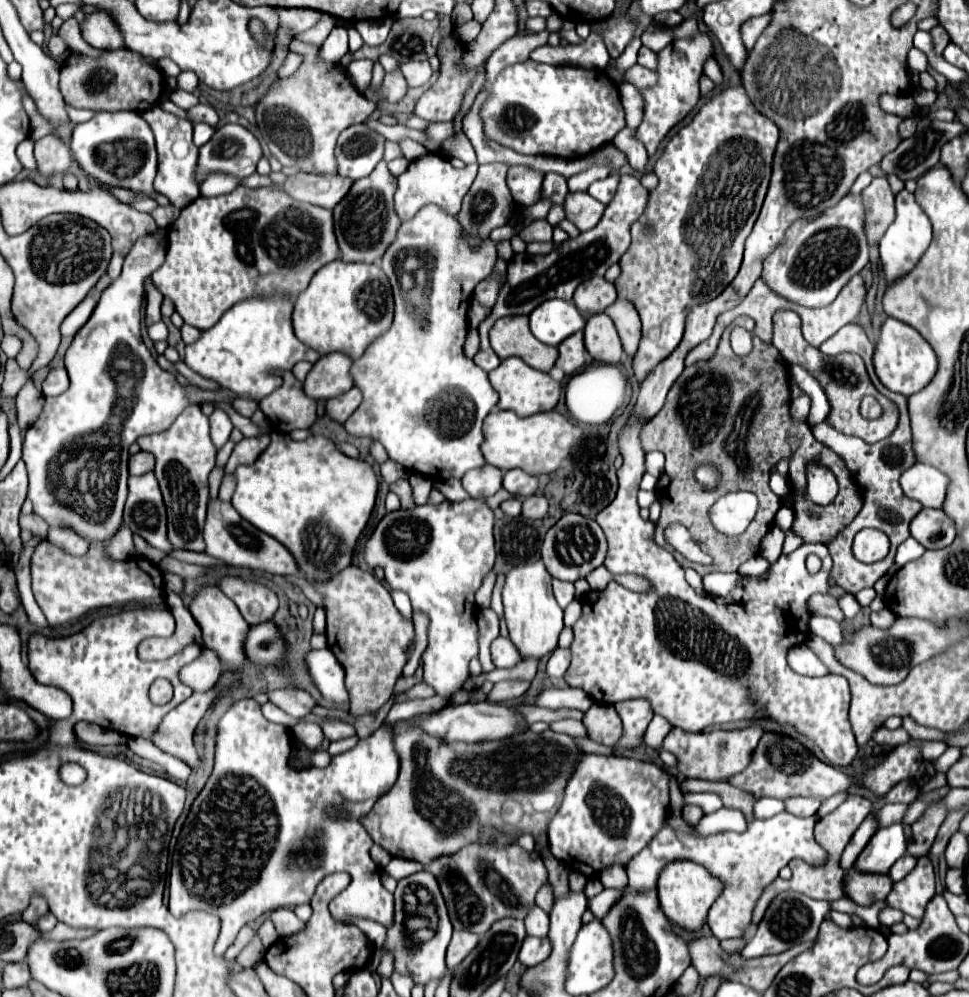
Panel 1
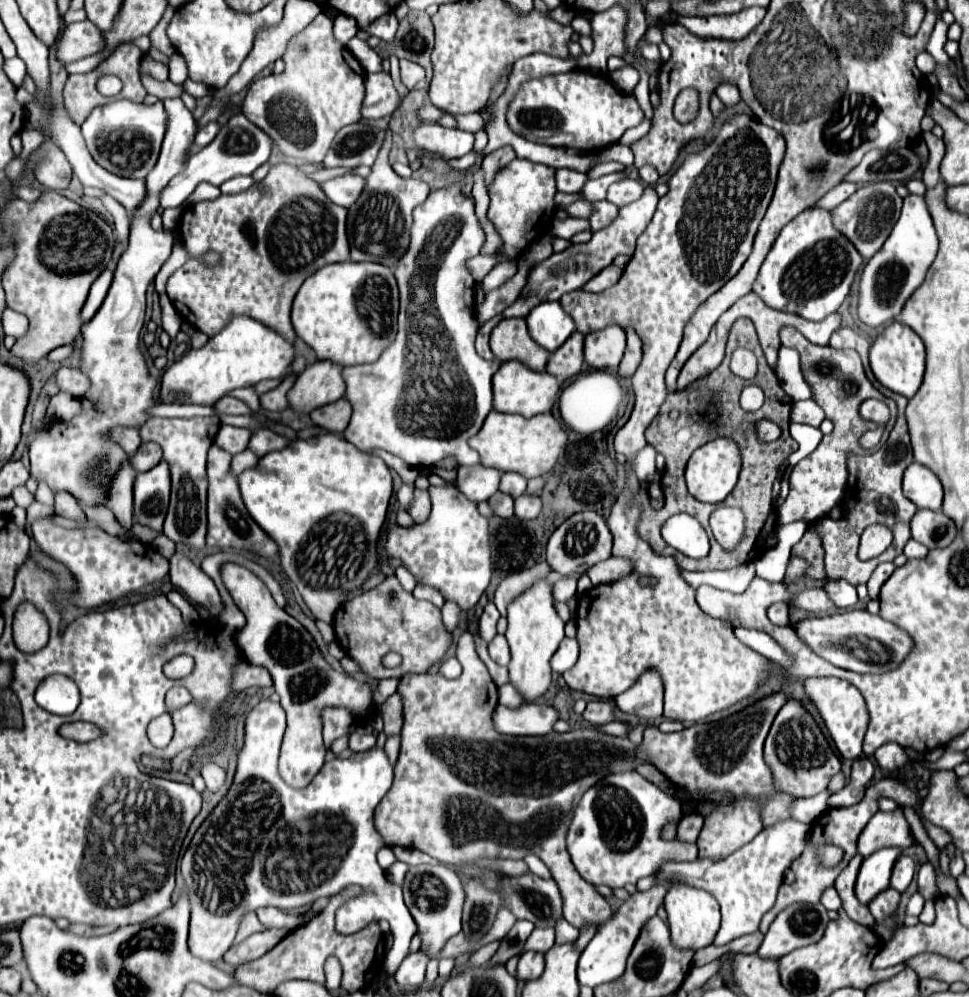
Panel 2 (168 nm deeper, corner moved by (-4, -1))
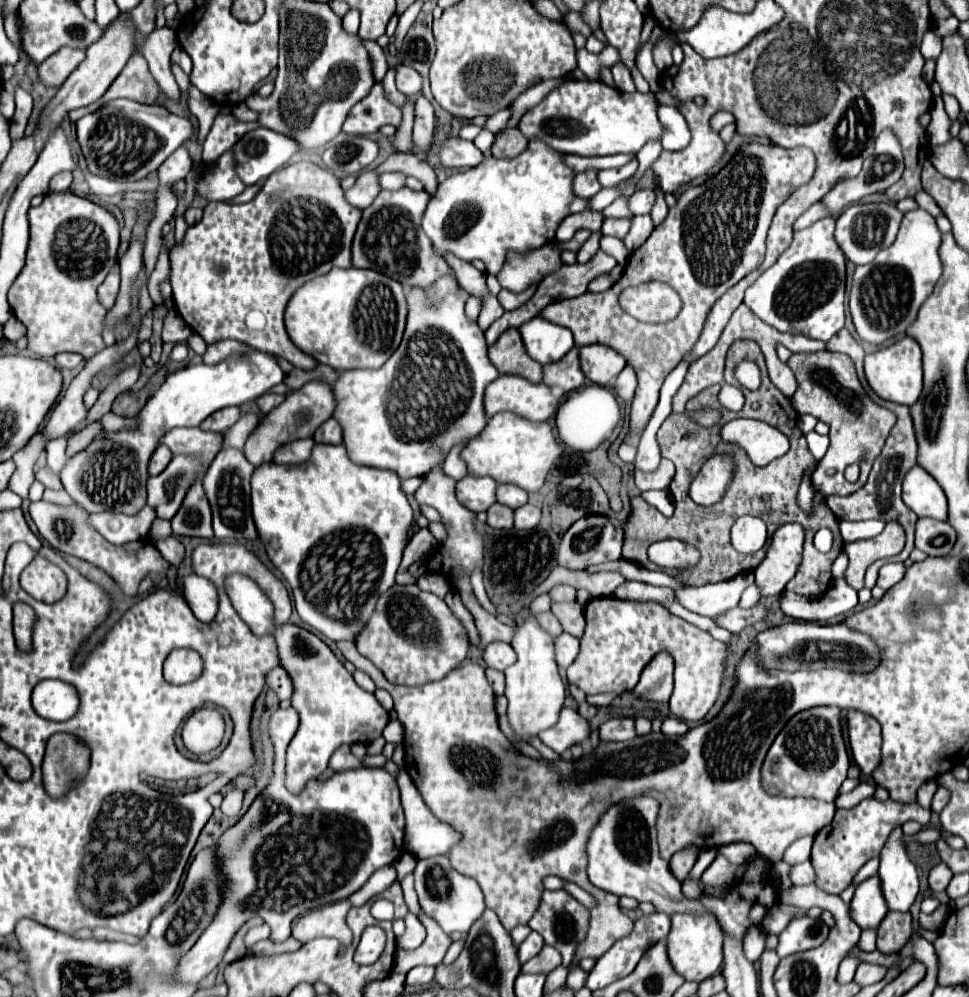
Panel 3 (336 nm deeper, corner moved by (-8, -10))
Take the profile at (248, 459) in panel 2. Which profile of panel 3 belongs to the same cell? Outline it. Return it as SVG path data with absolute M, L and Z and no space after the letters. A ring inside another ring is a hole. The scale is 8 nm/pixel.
M311 381L311 383L303 385L301 389L289 393L285 397L285 401L279 407L275 407L271 413L267 413L263 417L261 425L257 425L255 431L247 437L245 447L243 447L247 461L251 461L255 467L259 467L261 463L273 461L273 453L277 451L277 447L297 441L297 439L313 437L315 429L333 415L333 409L335 409L335 397L327 383Z

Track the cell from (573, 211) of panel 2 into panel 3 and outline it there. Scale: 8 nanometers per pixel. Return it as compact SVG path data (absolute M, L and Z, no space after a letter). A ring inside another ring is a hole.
M619 197L617 201L613 201L607 209L603 209L605 217L627 217L627 219L633 219L633 213L631 213L627 201L629 201L629 197Z

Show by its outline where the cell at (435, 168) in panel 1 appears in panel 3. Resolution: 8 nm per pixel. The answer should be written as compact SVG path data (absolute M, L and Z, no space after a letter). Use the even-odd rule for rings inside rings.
M483 129L483 131L477 135L477 139L475 139L473 143L475 143L475 146L481 152L485 152L489 150L493 144L493 133L487 131L487 129Z

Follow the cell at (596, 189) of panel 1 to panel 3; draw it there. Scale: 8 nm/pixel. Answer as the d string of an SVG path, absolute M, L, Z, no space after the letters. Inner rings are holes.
M643 189L643 191L635 191L631 197L629 197L629 207L635 215L645 215L653 209L653 203L655 203L655 191L649 191L649 189Z

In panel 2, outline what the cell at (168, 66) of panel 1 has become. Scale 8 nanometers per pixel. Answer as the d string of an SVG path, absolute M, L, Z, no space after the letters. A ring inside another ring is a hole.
M169 6L169 8L167 8L167 16L163 16L163 20L161 20L161 22L155 26L155 30L149 34L151 46L157 48L157 50L159 50L161 54L165 54L167 58L171 58L171 56L175 54L175 48L171 46L171 42L169 42L169 38L167 38L167 34L165 34L165 28L167 28L173 12L175 12L175 10Z

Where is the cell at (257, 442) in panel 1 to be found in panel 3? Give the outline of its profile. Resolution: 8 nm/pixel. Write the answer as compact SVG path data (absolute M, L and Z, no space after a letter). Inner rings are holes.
M299 439L299 441L293 441L293 443L287 443L283 447L277 449L275 453L275 463L281 463L281 465L299 465L299 463L305 463L311 455L311 449L313 449L313 439Z

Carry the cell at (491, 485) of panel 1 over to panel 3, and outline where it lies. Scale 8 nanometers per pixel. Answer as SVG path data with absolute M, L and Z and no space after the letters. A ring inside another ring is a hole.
M465 475L461 481L457 481L455 495L463 507L473 513L481 513L495 503L495 489L497 483L491 477Z

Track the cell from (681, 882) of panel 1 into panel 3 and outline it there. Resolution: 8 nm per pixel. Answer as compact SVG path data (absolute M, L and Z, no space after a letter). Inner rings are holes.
M673 915L671 931L667 937L667 953L673 969L685 977L685 981L697 981L715 975L723 963L723 935L713 917L691 917L691 915Z

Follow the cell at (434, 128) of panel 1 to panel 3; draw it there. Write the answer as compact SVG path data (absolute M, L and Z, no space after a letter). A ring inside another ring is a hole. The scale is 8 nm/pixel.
M503 109L503 111L489 117L489 121L485 123L485 129L489 129L491 133L497 133L509 123L509 119L511 119L511 109Z

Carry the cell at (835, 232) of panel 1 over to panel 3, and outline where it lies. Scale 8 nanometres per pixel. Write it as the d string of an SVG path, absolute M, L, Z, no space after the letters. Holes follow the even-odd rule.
M825 217L811 227L797 231L789 249L777 259L777 263L761 273L761 277L745 291L743 303L767 325L781 333L801 333L811 339L829 341L845 323L845 255L833 239L835 219Z

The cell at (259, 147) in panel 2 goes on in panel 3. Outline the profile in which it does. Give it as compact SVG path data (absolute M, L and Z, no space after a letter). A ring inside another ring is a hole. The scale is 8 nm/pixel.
M259 127L249 131L233 145L237 173L245 185L255 185L281 169L295 153L299 145L295 139Z

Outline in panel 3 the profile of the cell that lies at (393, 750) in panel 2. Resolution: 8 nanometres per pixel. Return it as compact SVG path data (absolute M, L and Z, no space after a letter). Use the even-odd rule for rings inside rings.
M405 769L399 771L397 783L399 783L399 789L401 789L401 803L403 803L403 811L405 811L405 819L407 819L407 827L405 827L405 849L415 859L427 859L427 857L433 857L433 855L445 855L445 853L449 853L449 849L453 845L457 845L463 839L463 835L457 829L453 829L449 823L441 823L431 813L431 809L423 803L423 797L419 795L417 787L413 785L413 781L405 773Z

